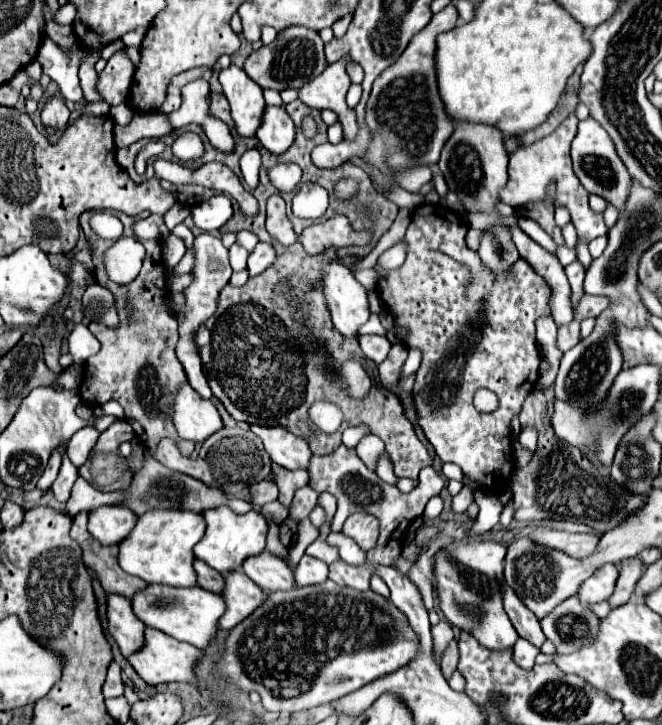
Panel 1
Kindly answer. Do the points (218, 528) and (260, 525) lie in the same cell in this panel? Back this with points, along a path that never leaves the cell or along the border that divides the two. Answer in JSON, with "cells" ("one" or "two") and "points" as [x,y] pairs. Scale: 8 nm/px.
{"cells":"one","points":[[239,530]]}

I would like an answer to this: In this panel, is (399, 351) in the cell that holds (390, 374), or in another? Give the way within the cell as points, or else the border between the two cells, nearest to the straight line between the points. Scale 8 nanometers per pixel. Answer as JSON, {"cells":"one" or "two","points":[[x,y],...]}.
{"cells":"one","points":[[397,364]]}

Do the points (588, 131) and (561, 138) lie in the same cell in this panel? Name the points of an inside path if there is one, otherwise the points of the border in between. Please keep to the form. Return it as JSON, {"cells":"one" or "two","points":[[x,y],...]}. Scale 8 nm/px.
{"cells":"two","points":[[580,121],[578,123],[577,135],[572,141],[570,155],[573,170],[579,177],[580,183],[590,195]]}

